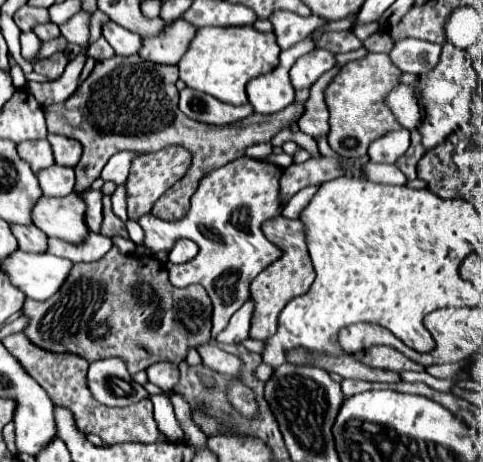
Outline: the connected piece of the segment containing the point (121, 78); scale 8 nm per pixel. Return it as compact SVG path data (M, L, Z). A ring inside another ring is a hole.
M114 55L112 59L96 61L96 67L90 73L90 77L76 89L76 93L70 99L48 107L46 113L48 133L72 137L82 143L82 156L74 168L76 191L88 189L100 177L100 171L108 163L108 159L122 149L152 153L166 145L180 143L194 155L194 163L190 165L184 179L172 189L168 189L156 201L152 215L166 221L182 219L188 213L190 199L204 175L234 161L236 157L242 157L246 147L256 143L268 143L276 133L280 133L280 129L290 127L290 123L298 121L300 115L304 113L304 103L296 101L288 105L284 111L272 115L254 113L248 119L242 119L240 123L232 123L228 127L216 127L208 123L204 125L200 121L188 119L178 109L178 89L174 85L176 79L178 79L176 65L162 67L140 59L140 55L130 55L130 57ZM70 103L78 103L76 107L82 113L82 123L78 127L66 121L64 113L70 109Z

